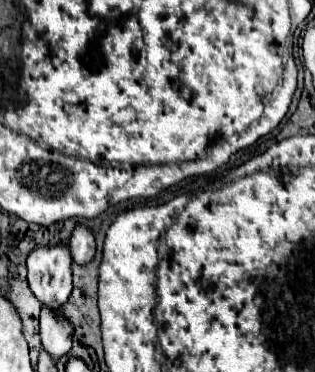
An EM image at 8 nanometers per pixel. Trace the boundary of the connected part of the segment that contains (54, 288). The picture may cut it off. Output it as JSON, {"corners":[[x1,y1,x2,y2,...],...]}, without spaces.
{"corners":[[59,242,47,248,35,248,27,256,29,288,39,302,59,310,71,294,71,264,69,246]]}

